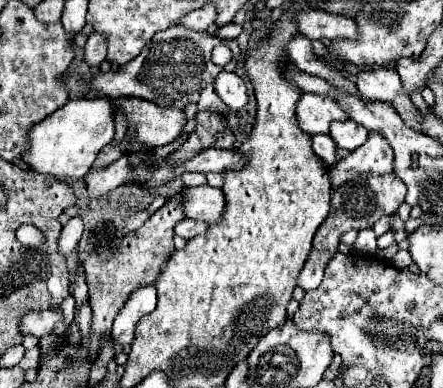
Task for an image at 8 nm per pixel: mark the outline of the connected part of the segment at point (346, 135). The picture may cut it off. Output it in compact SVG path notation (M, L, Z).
M330 122L330 136L336 142L338 148L344 148L348 152L362 146L368 138L369 131L356 122Z

